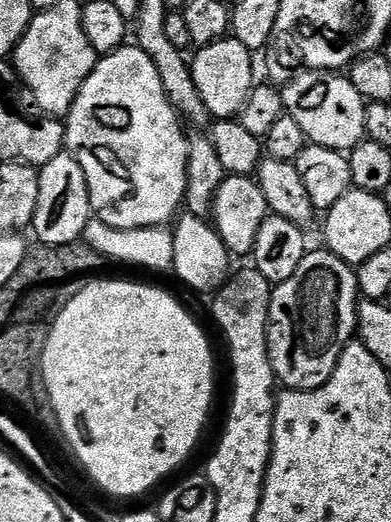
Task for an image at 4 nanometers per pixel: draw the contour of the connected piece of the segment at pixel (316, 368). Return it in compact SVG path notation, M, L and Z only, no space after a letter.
M327 250L309 251L298 270L278 285L268 311L268 357L273 376L285 389L309 392L332 377L341 350L357 333L359 301L353 267Z

